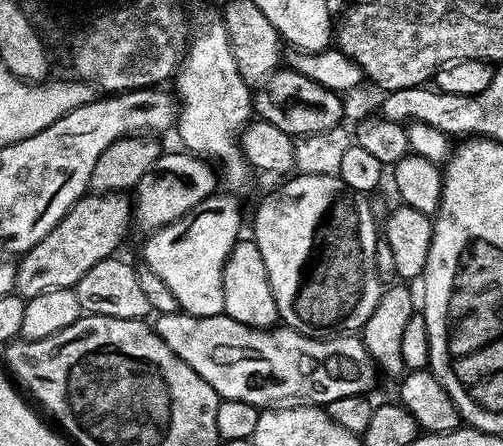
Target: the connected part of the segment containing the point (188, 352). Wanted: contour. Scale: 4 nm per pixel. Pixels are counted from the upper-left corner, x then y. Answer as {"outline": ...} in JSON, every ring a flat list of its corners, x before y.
{"outline":[[180,310,176,312,162,312,156,317,155,327,159,338,217,391,221,400,246,399,245,376,253,372,257,364,257,380,261,383,261,393,255,397,258,409,264,410,284,402,291,402,293,398,304,400,319,406,332,406,339,398,364,395,372,386,373,379,379,376,373,359,369,356,365,344,357,334,333,334,321,339,303,335,288,326,275,326,272,328,248,328,243,322,235,322,230,316,190,316]]}

